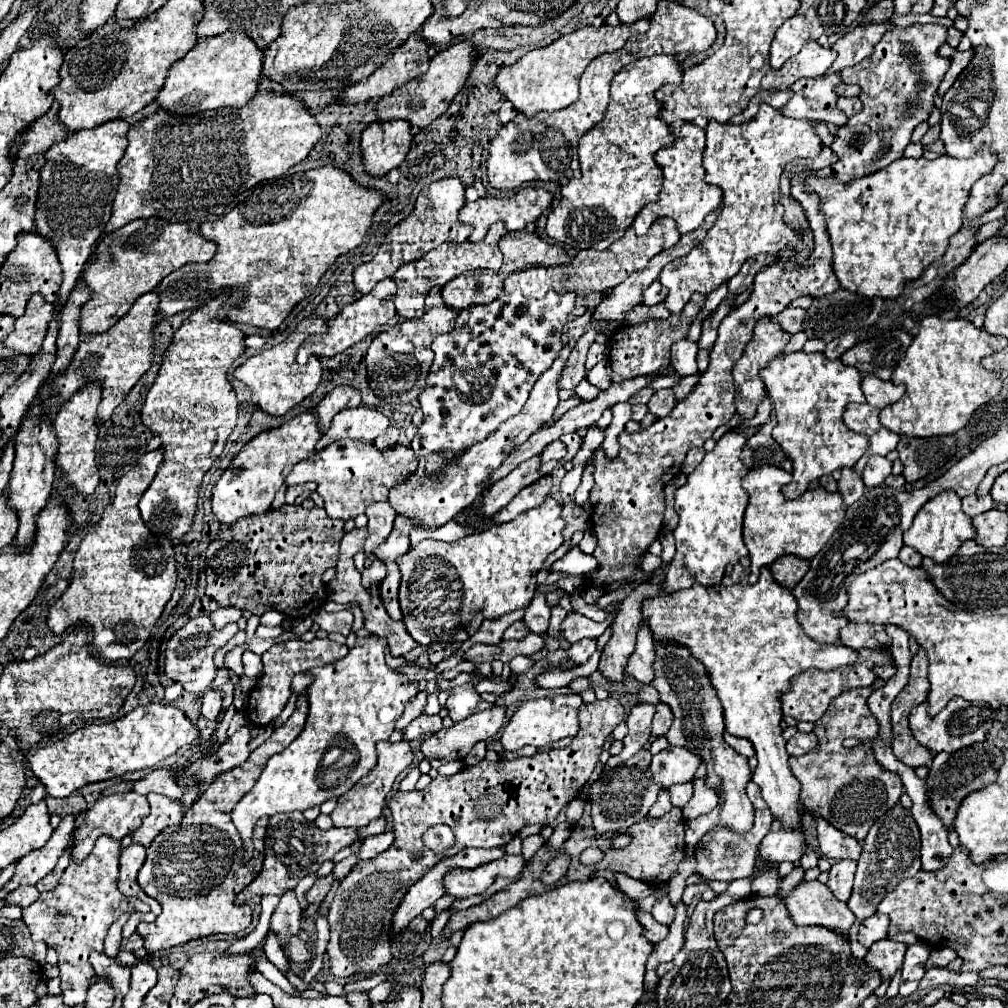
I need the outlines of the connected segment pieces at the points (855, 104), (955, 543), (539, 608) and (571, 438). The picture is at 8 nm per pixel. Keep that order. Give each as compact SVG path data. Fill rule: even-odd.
M839 98L839 100L837 100L837 106L839 106L839 110L845 112L847 116L853 116L853 114L857 114L857 112L863 108L859 98Z
M943 492L935 498L931 498L915 516L913 526L905 532L905 544L915 548L919 554L943 564L945 560L951 558L951 554L957 552L957 548L965 542L971 540L973 528L971 528L971 518L961 510L961 498L955 496L955 492Z
M537 592L537 594L533 596L531 606L525 610L523 622L525 622L525 626L527 626L529 632L543 634L543 632L547 632L549 618L551 618L551 608L549 608L549 604L545 602L545 592Z
M576 432L563 434L560 440L567 446L566 456L559 460L559 465L563 466L566 462L571 461L581 446L581 438Z

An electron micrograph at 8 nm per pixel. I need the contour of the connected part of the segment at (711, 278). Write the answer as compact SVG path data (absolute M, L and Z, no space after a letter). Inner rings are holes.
M761 104L757 116L741 126L709 122L707 148L703 152L705 180L723 190L723 210L705 240L687 256L673 262L673 268L663 268L659 282L669 288L665 308L671 314L679 314L695 292L711 294L731 280L749 258L777 254L799 244L799 234L783 222L779 178L789 162L797 158L813 160L819 156L819 148L821 142L813 130L813 122L785 118L769 104Z

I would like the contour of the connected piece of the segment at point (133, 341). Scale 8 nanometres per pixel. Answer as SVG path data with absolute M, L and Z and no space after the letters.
M147 292L135 300L131 306L131 312L123 316L115 326L111 326L107 332L89 336L87 340L81 340L79 350L75 352L67 372L55 380L55 388L59 388L59 396L55 402L47 404L47 416L51 418L57 414L59 406L69 400L83 384L87 382L101 382L103 386L103 400L99 404L97 420L105 422L113 410L125 400L129 390L135 386L135 382L149 370L153 360L153 344L155 344L155 326L157 326L157 310L159 310L159 294Z

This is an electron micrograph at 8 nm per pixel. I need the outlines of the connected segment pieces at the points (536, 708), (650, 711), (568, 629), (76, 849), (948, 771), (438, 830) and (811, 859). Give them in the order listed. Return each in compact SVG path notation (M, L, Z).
M567 694L567 696L559 696L555 700L549 700L549 698L541 698L541 700L527 700L523 702L515 714L511 716L509 724L503 728L501 732L501 746L503 750L509 750L509 752L515 752L527 744L535 746L535 748L541 748L541 746L549 746L551 742L557 742L561 738L567 738L567 736L575 736L577 730L579 730L579 704L583 704L581 696L577 694Z
M635 704L627 716L627 726L629 726L629 734L623 738L623 750L617 756L611 756L611 760L607 762L605 770L621 764L623 760L631 758L637 750L641 750L651 736L651 720L655 714L655 706L653 704Z
M618 610L615 614L609 615L605 622L601 622L601 624L585 618L585 616L577 614L577 612L569 612L567 618L561 622L561 632L563 632L563 636L565 636L565 640L569 644L579 642L581 638L599 638L607 630L607 626L612 624L617 612Z
M125 792L125 794L113 794L113 796L105 796L99 798L85 814L85 820L81 826L75 828L73 832L73 848L71 848L71 860L75 864L81 864L93 850L93 844L99 836L111 836L115 840L123 840L125 836L129 836L133 830L137 830L141 826L141 820L147 816L149 812L149 804L147 798L137 794L137 792Z
M999 726L999 730L989 734L983 744L971 744L953 754L941 752L939 756L933 758L931 772L925 780L929 786L931 806L949 830L953 828L953 818L955 818L955 812L957 812L959 804L963 802L963 798L975 790L985 788L987 784L991 784L997 778L997 772L1001 768L1001 752L1003 750L1005 750L1005 726Z
M435 826L435 828L429 828L423 836L423 844L427 848L431 848L433 852L445 852L447 848L451 848L455 836L453 832L447 828L447 826Z
M805 846L803 850L803 856L801 856L801 866L807 870L807 868L815 868L817 866L817 860L819 860L819 854L811 848L811 846Z

